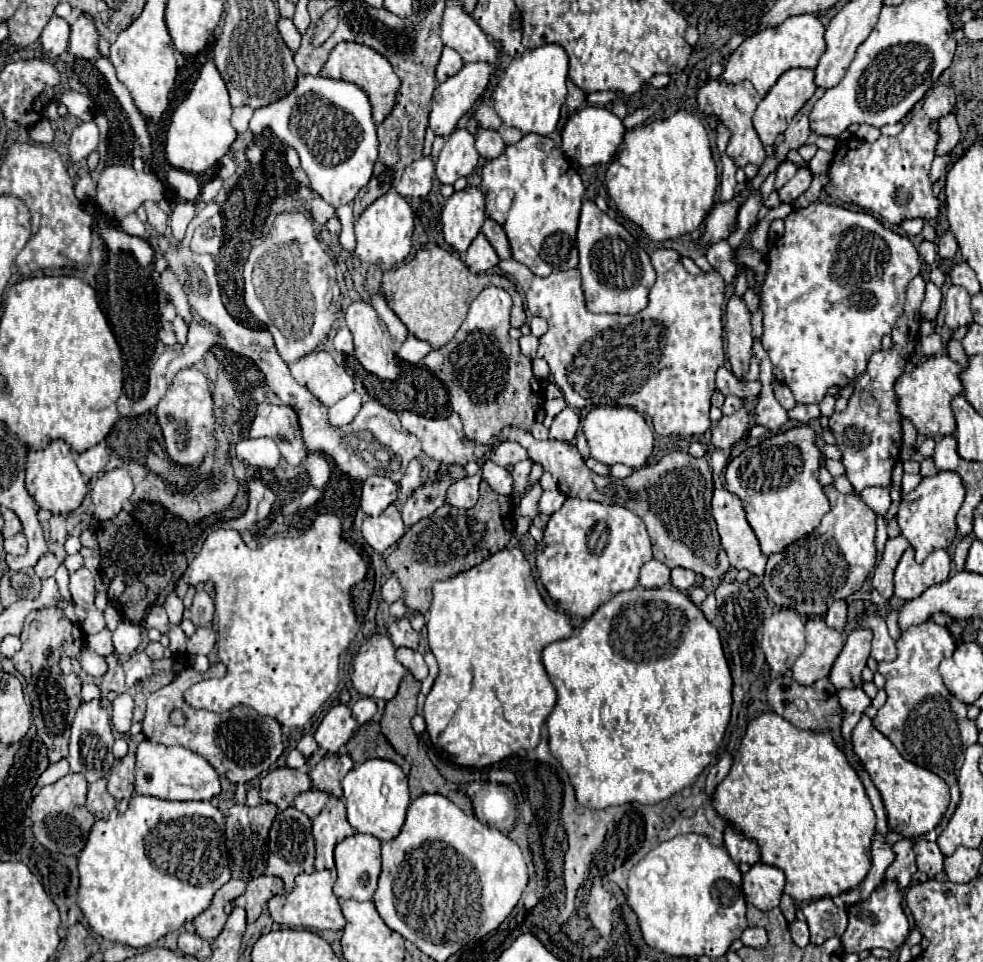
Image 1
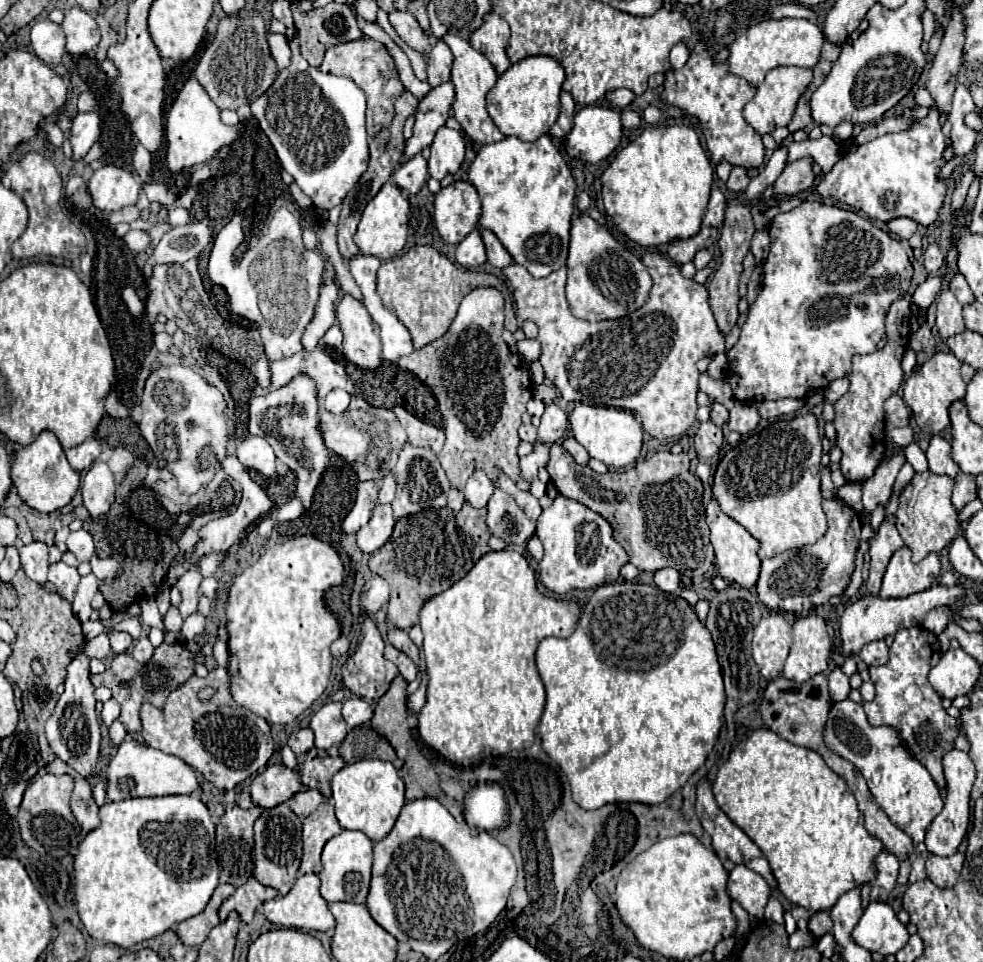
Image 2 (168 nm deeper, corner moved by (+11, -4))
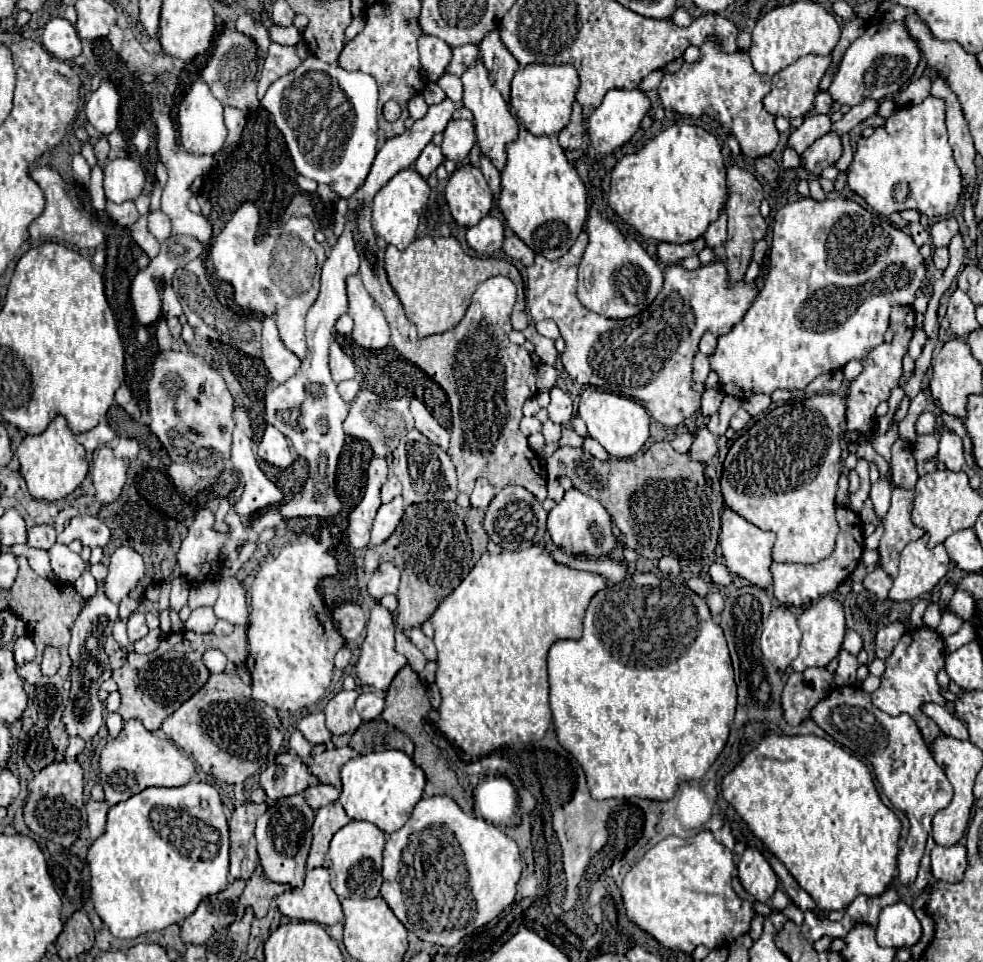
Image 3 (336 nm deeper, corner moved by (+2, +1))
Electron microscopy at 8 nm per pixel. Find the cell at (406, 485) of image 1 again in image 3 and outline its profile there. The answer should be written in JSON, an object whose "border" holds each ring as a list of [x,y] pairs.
{"border":[[[391,476],[391,478],[383,484],[383,488],[381,488],[381,500],[383,500],[383,502],[389,502],[389,500],[393,500],[393,498],[399,496],[399,494],[401,494],[399,480],[397,480],[395,476]]]}

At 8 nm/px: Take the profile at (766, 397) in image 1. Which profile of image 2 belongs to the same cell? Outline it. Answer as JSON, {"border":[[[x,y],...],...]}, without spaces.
{"border":[[[736,401],[736,405],[730,409],[728,417],[728,429],[738,431],[738,433],[752,433],[760,421],[756,403],[750,401]]]}

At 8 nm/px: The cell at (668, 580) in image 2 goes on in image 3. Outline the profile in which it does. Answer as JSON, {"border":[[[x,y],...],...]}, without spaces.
{"border":[[[667,556],[667,558],[661,558],[659,560],[659,570],[663,572],[663,574],[681,574],[681,566],[679,566],[679,560],[675,560],[675,558],[671,558],[671,556]]]}

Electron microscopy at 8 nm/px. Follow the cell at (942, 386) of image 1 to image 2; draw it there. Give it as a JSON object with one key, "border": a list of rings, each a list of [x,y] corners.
{"border":[[[938,351],[934,353],[930,359],[926,359],[926,363],[922,367],[916,367],[916,371],[912,373],[910,379],[904,381],[904,401],[906,405],[912,409],[912,415],[918,423],[918,427],[922,427],[928,433],[940,433],[950,425],[950,417],[948,417],[948,407],[958,401],[964,399],[966,395],[966,383],[960,377],[960,361],[954,353],[950,351]]]}

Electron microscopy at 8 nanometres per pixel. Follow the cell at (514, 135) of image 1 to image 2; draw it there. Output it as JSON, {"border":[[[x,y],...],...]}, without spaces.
{"border":[[[444,35],[442,41],[452,49],[454,53],[454,65],[452,65],[452,83],[454,83],[454,117],[456,121],[464,127],[464,131],[470,135],[470,139],[480,147],[480,145],[488,145],[494,141],[502,141],[504,135],[498,131],[498,127],[494,127],[494,121],[490,119],[488,111],[486,111],[486,91],[490,91],[490,87],[494,87],[498,75],[494,71],[494,67],[490,65],[490,61],[478,53],[476,49],[472,49],[472,45],[458,37],[458,35]]]}

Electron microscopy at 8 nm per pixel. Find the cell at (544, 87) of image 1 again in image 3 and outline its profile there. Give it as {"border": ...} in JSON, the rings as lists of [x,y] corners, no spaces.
{"border":[[[529,64],[519,68],[511,82],[511,110],[517,120],[533,134],[533,136],[549,136],[559,134],[563,126],[567,126],[571,116],[571,104],[575,100],[575,92],[579,88],[579,74],[573,64]]]}

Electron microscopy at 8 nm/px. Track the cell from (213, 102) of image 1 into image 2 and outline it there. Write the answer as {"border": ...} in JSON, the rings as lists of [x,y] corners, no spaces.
{"border":[[[188,79],[166,115],[166,165],[172,173],[186,167],[208,163],[220,147],[230,145],[238,137],[238,127],[228,127],[220,121],[220,109],[196,79]]]}

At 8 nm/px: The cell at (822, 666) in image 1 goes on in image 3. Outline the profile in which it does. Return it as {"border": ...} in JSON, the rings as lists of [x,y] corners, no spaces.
{"border":[[[823,596],[815,606],[807,608],[799,616],[799,628],[803,632],[803,638],[801,638],[799,656],[791,662],[791,668],[795,672],[805,672],[811,666],[817,666],[817,668],[827,666],[839,654],[845,638],[845,614],[843,614],[841,602],[835,600],[833,596]]]}

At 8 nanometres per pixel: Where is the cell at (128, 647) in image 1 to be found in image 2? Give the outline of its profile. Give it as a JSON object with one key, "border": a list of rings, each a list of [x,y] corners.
{"border":[[[112,631],[110,633],[110,645],[112,645],[114,653],[126,653],[126,651],[130,651],[132,643],[134,643],[134,639],[128,633],[122,633],[122,631]]]}

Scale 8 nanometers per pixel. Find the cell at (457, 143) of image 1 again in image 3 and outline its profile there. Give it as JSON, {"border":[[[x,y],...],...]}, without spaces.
{"border":[[[451,120],[443,132],[443,156],[455,164],[461,164],[475,142],[475,128],[469,120]]]}

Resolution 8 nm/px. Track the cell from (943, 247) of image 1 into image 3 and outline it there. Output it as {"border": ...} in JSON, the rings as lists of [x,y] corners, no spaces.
{"border":[[[935,248],[933,250],[933,264],[939,270],[947,268],[947,264],[949,264],[949,252],[947,252],[947,248]]]}

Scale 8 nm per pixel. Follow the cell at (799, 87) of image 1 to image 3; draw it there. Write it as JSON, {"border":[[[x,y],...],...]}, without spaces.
{"border":[[[809,54],[809,56],[799,58],[799,60],[793,62],[791,66],[783,68],[781,72],[777,72],[777,74],[773,76],[771,92],[763,98],[765,110],[767,110],[769,114],[773,114],[773,116],[783,116],[783,118],[787,118],[787,120],[791,120],[791,118],[795,118],[795,116],[805,116],[805,112],[813,106],[819,80],[823,78],[829,62],[831,62],[829,56],[813,56],[813,54]]]}

